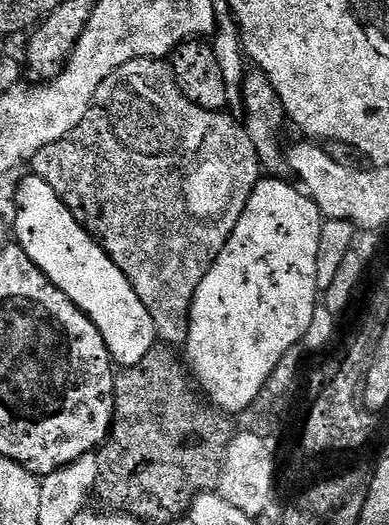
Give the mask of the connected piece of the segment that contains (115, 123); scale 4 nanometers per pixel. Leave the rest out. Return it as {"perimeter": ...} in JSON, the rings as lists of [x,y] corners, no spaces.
{"perimeter":[[[161,58],[132,60],[119,66],[119,70],[112,72],[99,86],[93,104],[87,110],[83,122],[79,122],[79,126],[75,126],[75,130],[71,130],[66,136],[59,138],[59,142],[51,142],[51,146],[43,146],[43,150],[39,150],[39,154],[33,156],[31,172],[32,175],[43,178],[43,182],[47,182],[47,186],[51,186],[51,190],[55,190],[55,194],[61,197],[61,201],[69,207],[71,214],[75,214],[79,223],[92,234],[93,239],[100,243],[101,249],[115,262],[115,266],[119,266],[119,270],[123,270],[123,274],[131,282],[135,294],[139,294],[139,302],[143,302],[143,306],[147,306],[147,310],[155,322],[155,334],[158,341],[166,346],[184,345],[185,340],[189,337],[189,311],[193,305],[195,294],[199,290],[207,270],[219,258],[231,230],[235,230],[235,222],[239,222],[239,218],[251,198],[253,188],[263,176],[261,160],[257,157],[257,151],[244,123],[225,110],[212,112],[191,103],[179,90],[177,79],[173,77],[172,68]]]}

